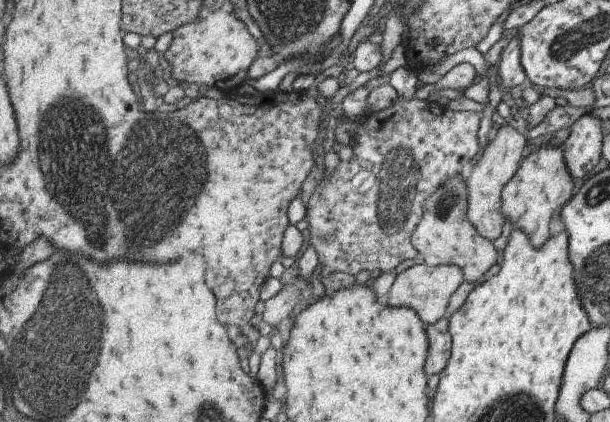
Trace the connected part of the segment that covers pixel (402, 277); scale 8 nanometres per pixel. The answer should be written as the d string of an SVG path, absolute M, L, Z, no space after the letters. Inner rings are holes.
M423 262L421 265L413 263L399 271L393 286L386 296L386 302L390 307L414 307L422 321L425 321L427 324L436 324L437 321L442 318L442 315L446 313L448 301L450 301L452 293L454 293L460 285L462 285L462 269L458 265L450 264L430 266L426 262Z

